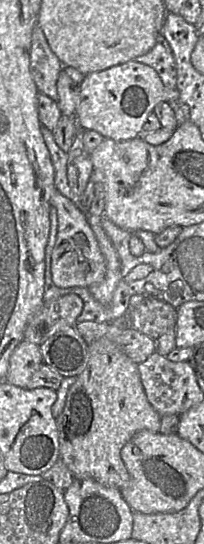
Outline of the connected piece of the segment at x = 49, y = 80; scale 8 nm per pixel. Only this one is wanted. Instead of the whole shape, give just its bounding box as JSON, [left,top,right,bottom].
[30,16,63,102]

